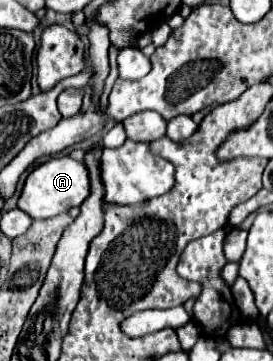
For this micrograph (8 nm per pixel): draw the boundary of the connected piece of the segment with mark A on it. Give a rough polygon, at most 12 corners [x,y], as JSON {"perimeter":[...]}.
{"perimeter":[[57,156],[25,180],[17,208],[53,218],[89,196],[83,162]]}

